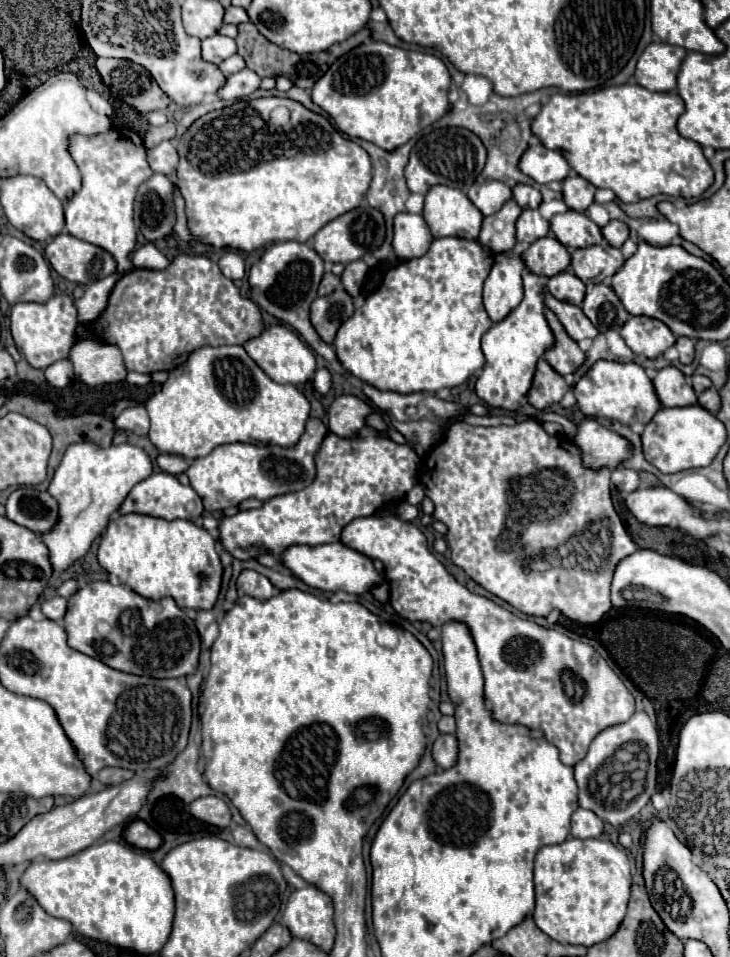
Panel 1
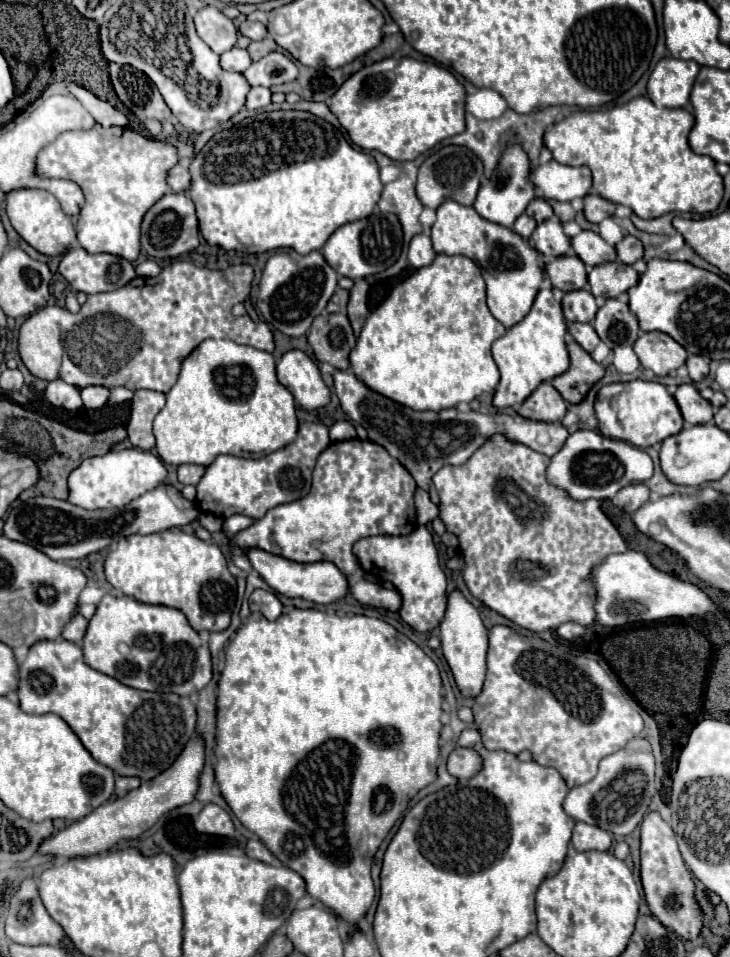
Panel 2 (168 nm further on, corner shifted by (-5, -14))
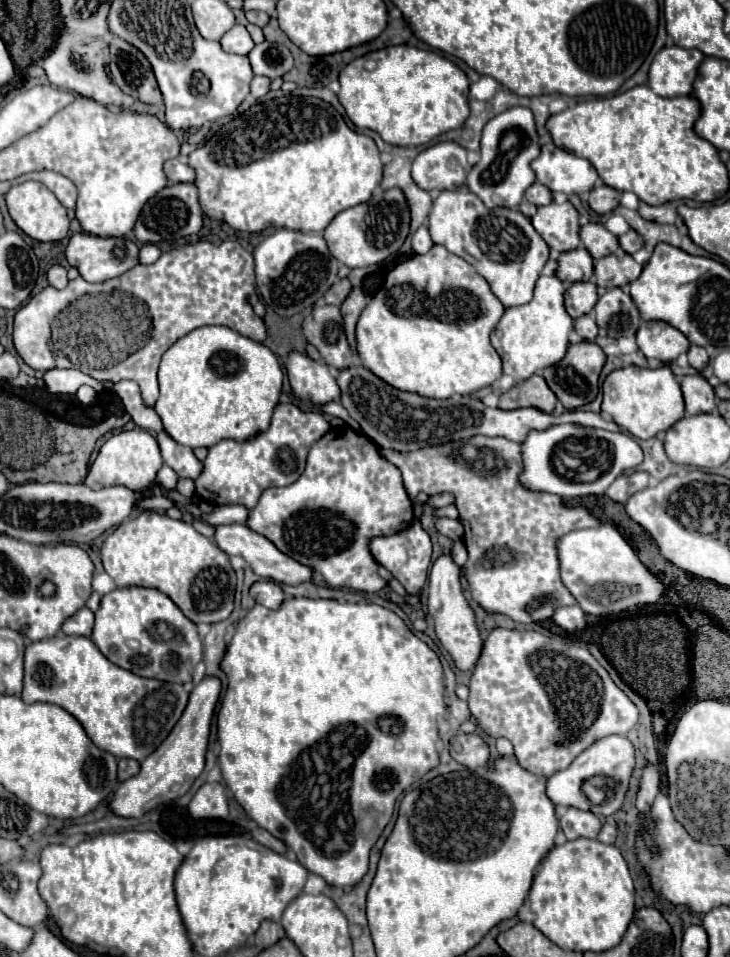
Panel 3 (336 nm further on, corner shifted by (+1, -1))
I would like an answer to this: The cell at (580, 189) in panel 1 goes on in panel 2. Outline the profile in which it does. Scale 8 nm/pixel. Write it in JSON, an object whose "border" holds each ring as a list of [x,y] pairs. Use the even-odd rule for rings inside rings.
{"border":[[[590,192],[588,196],[584,196],[584,216],[586,216],[588,222],[598,224],[598,222],[602,222],[604,218],[612,216],[614,210],[616,210],[616,204],[608,202],[606,198],[598,196],[596,192]]]}

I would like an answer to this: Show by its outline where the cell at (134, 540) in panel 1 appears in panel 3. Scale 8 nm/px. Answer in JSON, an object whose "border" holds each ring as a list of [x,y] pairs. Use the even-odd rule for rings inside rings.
{"border":[[[142,511],[138,517],[128,519],[110,533],[102,545],[102,564],[106,573],[114,579],[116,587],[152,587],[168,595],[180,611],[192,623],[218,623],[224,621],[234,609],[234,591],[236,591],[236,573],[230,565],[230,559],[220,551],[208,537],[200,535],[190,523],[170,519],[158,511]]]}

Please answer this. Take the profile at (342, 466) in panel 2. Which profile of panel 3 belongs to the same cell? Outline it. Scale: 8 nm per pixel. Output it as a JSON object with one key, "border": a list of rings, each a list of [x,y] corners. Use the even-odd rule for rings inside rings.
{"border":[[[342,425],[330,429],[312,445],[306,469],[292,485],[270,487],[262,493],[258,505],[250,511],[246,525],[272,541],[294,561],[310,567],[330,587],[376,593],[386,585],[386,581],[382,581],[378,575],[378,563],[370,553],[370,539],[404,531],[408,521],[414,521],[414,511],[412,501],[402,485],[400,471],[380,455],[376,443],[356,433],[352,427]]]}

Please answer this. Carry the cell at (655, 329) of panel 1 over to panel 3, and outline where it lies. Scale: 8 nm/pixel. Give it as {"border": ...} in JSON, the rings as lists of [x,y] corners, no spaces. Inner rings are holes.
{"border":[[[642,321],[636,343],[646,357],[654,357],[662,363],[670,363],[690,349],[686,335],[664,321]]]}

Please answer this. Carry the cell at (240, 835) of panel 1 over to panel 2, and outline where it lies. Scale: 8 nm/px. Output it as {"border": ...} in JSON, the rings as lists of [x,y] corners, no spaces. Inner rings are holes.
{"border":[[[248,840],[248,844],[246,844],[246,854],[248,854],[250,858],[256,858],[256,860],[266,862],[266,864],[270,864],[270,862],[274,860],[272,852],[270,852],[260,840]]]}

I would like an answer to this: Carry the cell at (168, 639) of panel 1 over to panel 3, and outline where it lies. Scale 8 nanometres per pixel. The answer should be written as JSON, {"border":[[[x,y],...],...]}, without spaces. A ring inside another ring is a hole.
{"border":[[[124,587],[104,595],[90,639],[118,667],[158,681],[188,683],[194,667],[202,661],[202,641],[196,625],[158,589]]]}

